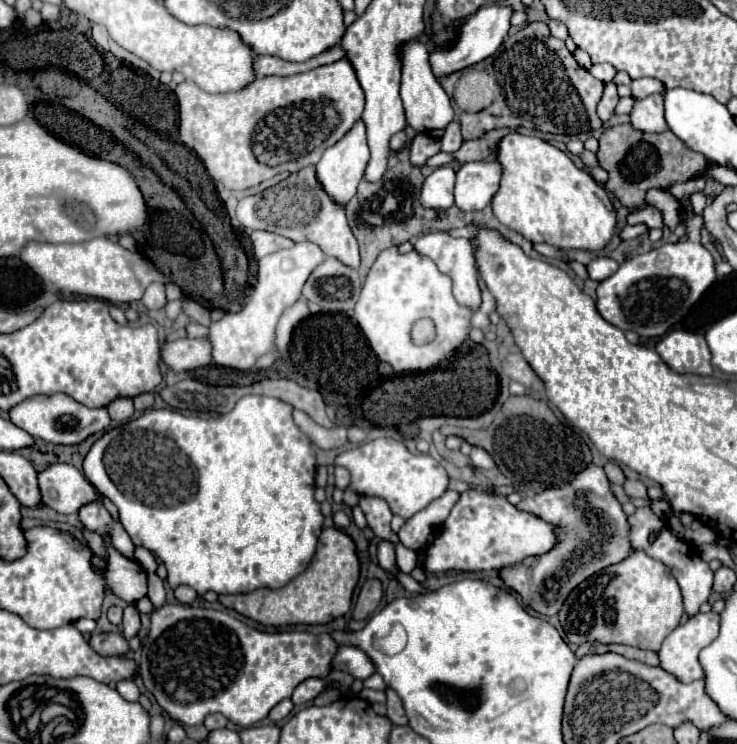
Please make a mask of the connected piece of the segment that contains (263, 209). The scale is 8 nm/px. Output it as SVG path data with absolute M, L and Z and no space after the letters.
M305 167L299 169L295 173L291 173L285 181L261 191L259 195L251 195L251 197L243 197L237 205L237 219L239 223L247 229L247 231L255 231L255 229L265 229L265 231L273 231L279 235L285 235L293 241L313 241L315 245L321 247L321 251L329 257L337 257L339 261L343 261L345 265L357 269L359 267L359 245L357 239L353 237L353 231L349 229L347 223L347 215L345 215L345 205L337 205L327 193L325 189L321 189L321 183L317 181L317 171L315 167Z

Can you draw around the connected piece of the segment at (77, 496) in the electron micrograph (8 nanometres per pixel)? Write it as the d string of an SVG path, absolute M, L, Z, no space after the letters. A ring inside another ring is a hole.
M55 463L41 471L39 489L43 503L59 513L77 513L83 505L103 499L85 475L67 463Z

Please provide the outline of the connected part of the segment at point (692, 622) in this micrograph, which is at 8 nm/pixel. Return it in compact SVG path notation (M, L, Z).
M709 611L709 613L697 613L695 617L689 617L685 623L681 623L677 629L673 629L665 637L665 641L663 641L661 649L659 649L661 667L667 673L673 673L673 677L677 677L679 681L685 681L685 683L703 679L705 671L701 669L701 663L699 663L699 651L717 637L719 623L721 623L721 615Z

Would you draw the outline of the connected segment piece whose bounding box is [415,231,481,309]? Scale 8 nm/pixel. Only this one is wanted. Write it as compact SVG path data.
M443 231L425 233L417 239L415 249L431 257L441 273L453 279L453 295L461 305L477 309L481 305L481 291L477 287L475 259L469 239L455 239Z

